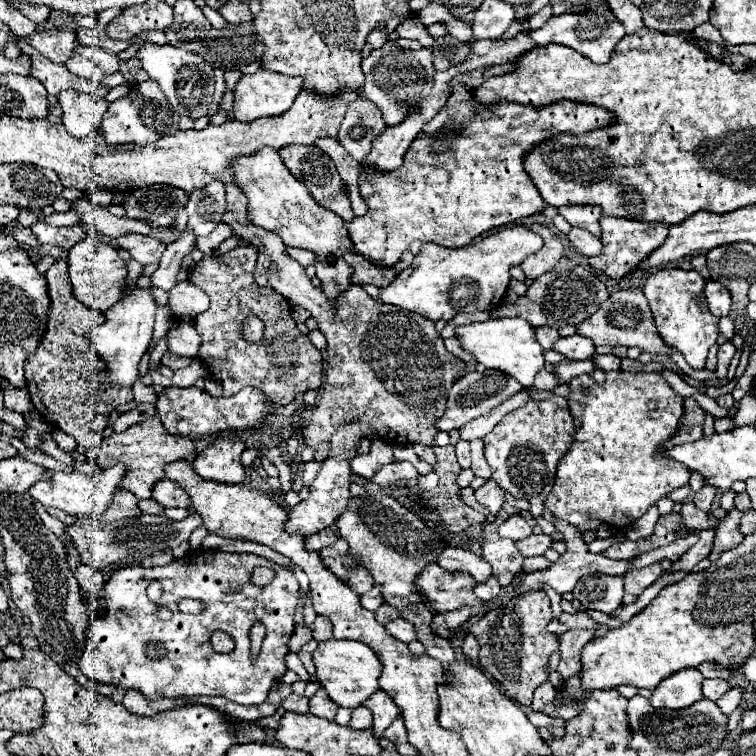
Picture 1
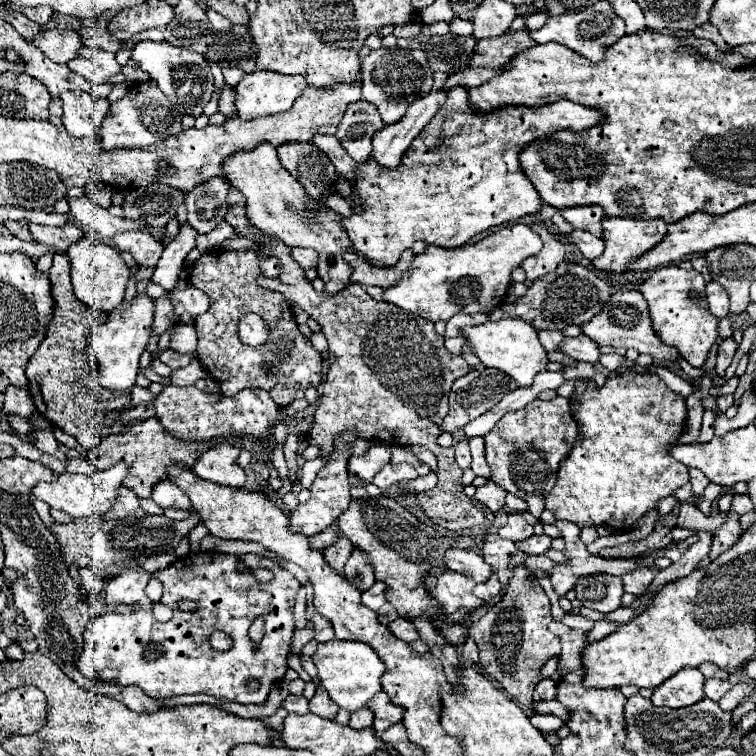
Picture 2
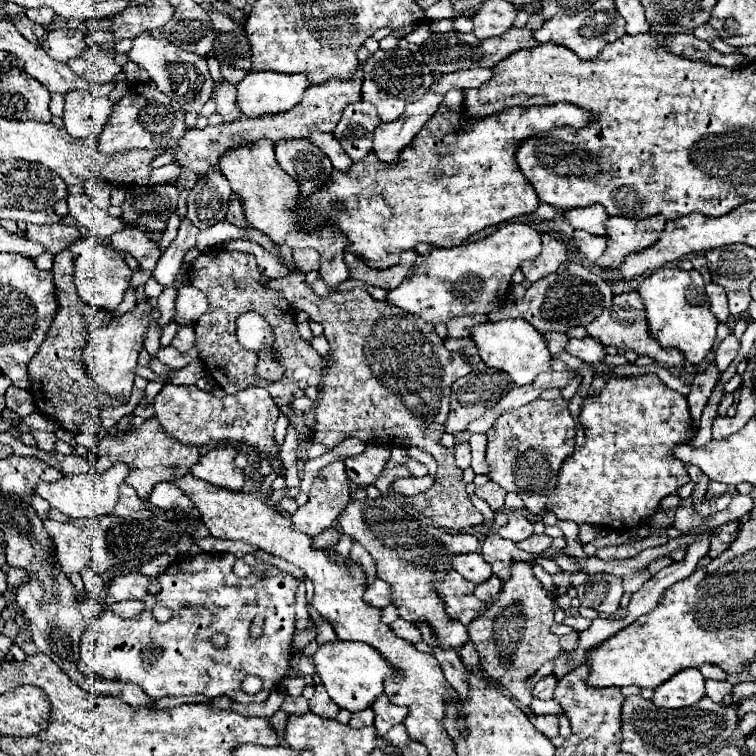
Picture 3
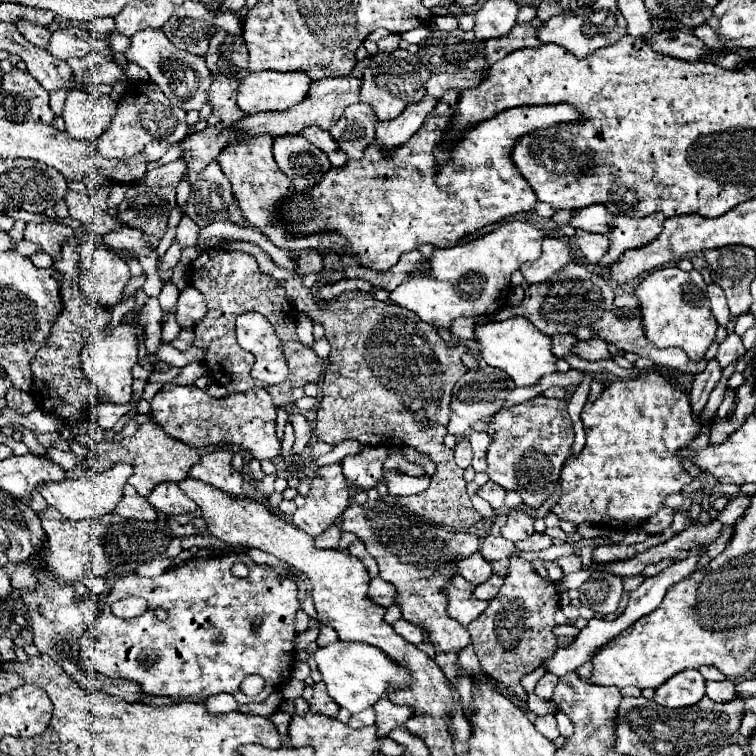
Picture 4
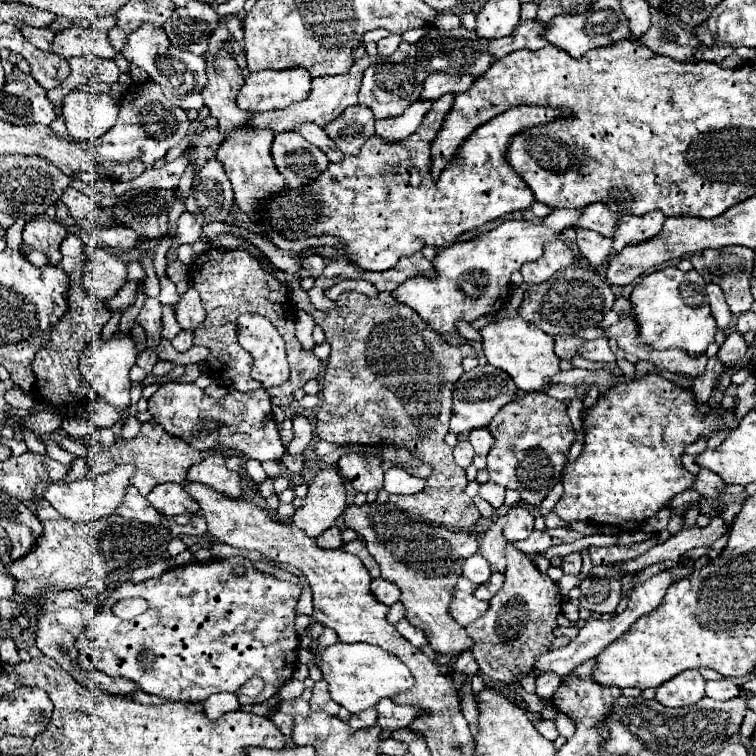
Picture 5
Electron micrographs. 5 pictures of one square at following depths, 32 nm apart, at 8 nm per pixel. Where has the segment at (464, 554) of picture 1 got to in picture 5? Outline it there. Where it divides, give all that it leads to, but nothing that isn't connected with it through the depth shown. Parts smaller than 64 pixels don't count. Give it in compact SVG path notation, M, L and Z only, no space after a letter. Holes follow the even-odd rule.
M478 552L474 556L470 556L470 558L466 558L464 564L462 564L462 576L468 578L470 582L474 582L474 584L488 582L490 574L492 574L490 572L490 564Z

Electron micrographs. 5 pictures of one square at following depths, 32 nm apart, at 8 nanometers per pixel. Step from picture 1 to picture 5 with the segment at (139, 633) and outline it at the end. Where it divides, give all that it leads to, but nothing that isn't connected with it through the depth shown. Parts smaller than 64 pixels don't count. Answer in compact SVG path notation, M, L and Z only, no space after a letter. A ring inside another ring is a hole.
M240 556L214 562L190 562L186 566L166 570L154 580L132 584L128 578L120 582L108 600L116 602L120 596L126 598L126 594L142 596L148 600L148 610L132 620L120 620L110 608L100 608L94 614L90 626L76 640L80 668L98 670L112 678L128 678L136 682L142 692L164 696L172 702L204 702L216 692L234 692L240 704L266 702L292 678L294 672L298 652L298 632L294 628L294 618L300 586L264 574L254 566L248 566L244 576L234 576L232 568L236 564L242 564ZM252 676L260 676L264 680L264 692L260 692L256 698L240 694L240 686Z

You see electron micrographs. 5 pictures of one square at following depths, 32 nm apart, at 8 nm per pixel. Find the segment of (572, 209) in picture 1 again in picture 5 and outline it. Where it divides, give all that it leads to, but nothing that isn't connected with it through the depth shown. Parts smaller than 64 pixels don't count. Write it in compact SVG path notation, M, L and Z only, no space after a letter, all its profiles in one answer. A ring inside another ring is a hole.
M590 204L588 208L582 210L580 218L576 220L574 226L578 228L588 228L594 230L602 236L612 236L612 228L616 226L616 220L620 218L620 214L608 210L606 204Z

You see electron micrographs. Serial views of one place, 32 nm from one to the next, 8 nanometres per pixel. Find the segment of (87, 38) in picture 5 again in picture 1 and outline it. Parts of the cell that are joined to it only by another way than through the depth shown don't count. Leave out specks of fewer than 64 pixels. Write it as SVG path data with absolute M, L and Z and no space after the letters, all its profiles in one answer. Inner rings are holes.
M38 26L30 36L24 38L32 48L36 48L42 56L56 64L66 64L66 60L72 56L74 48L78 46L76 34L56 28L44 28Z

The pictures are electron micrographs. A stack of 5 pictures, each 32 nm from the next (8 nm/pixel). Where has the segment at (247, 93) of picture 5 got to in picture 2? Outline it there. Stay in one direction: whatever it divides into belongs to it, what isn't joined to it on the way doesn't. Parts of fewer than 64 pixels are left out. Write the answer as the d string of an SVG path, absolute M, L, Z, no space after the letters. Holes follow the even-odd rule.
M266 70L246 74L236 84L236 116L240 120L254 120L282 114L292 108L304 88L304 76L284 76Z

